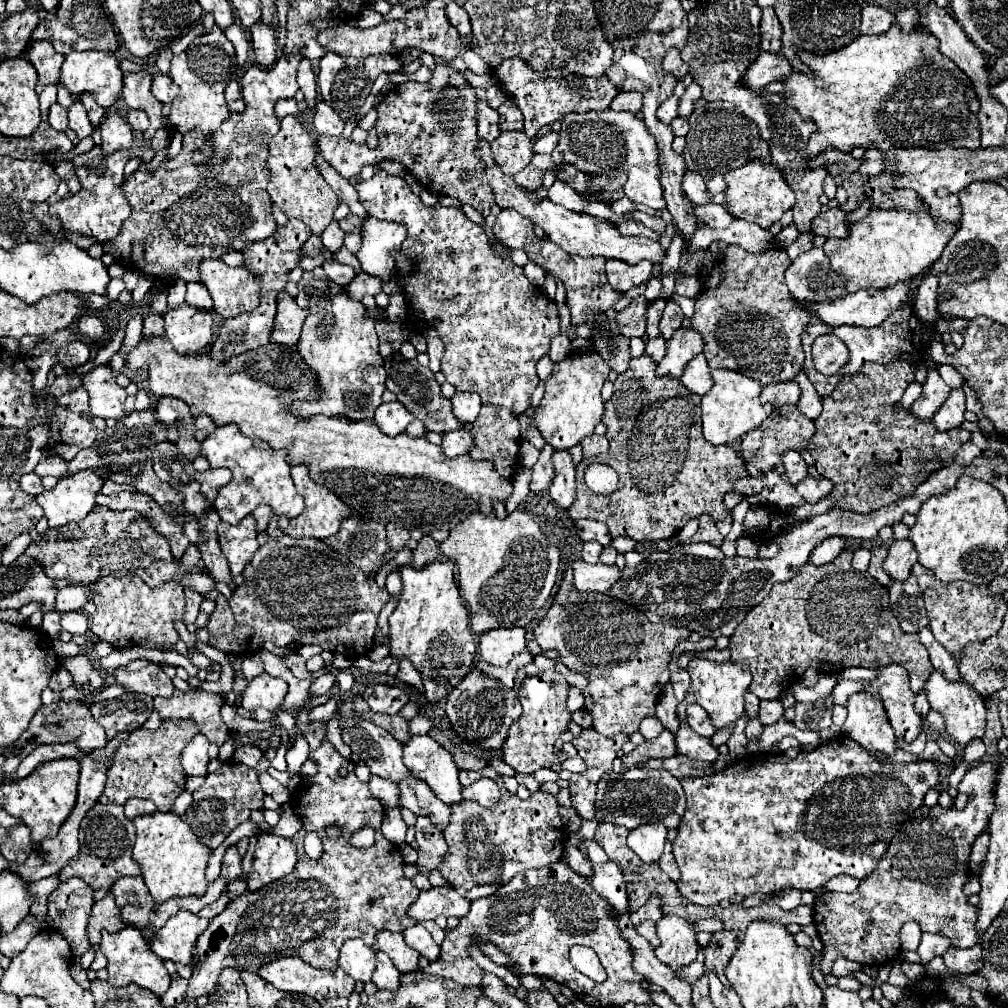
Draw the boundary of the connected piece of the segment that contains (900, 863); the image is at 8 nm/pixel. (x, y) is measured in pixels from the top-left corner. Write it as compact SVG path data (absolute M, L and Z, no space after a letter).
M991 762L979 764L971 768L973 772L973 794L967 800L969 804L965 810L949 810L943 806L933 806L933 808L917 808L907 822L899 828L899 832L893 836L887 852L879 858L879 864L871 876L863 878L859 888L853 894L831 894L823 892L815 900L813 908L813 920L819 932L819 938L823 942L823 958L821 958L821 970L825 974L831 974L833 962L843 956L847 960L855 960L865 966L881 968L891 964L901 950L899 942L899 930L907 920L919 922L923 932L929 934L943 934L951 940L951 946L957 948L971 948L979 944L979 930L975 928L977 920L977 906L969 904L967 896L963 894L963 884L969 878L969 854L971 854L971 844L981 834L987 826L987 818L993 812L991 808L991 792L995 786L995 772L997 766Z

